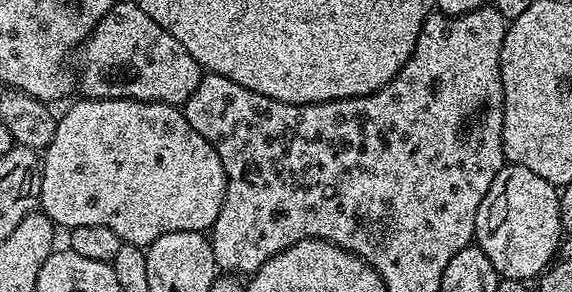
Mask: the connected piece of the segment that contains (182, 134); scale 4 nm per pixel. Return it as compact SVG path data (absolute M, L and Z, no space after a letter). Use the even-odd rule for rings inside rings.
M80 98L77 104L65 110L64 116L62 112L50 146L43 149L38 208L61 229L110 226L125 244L147 246L162 238L162 234L207 233L222 210L227 185L228 179L214 146L186 122L177 105Z

